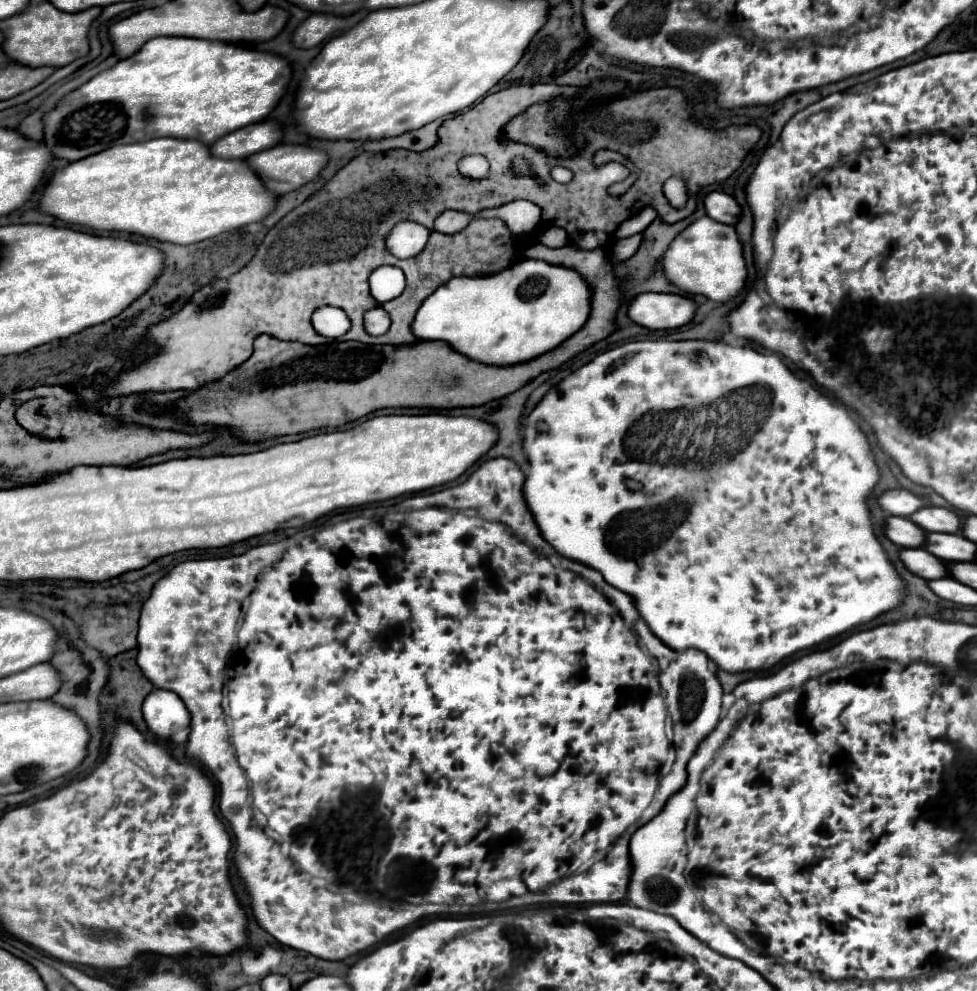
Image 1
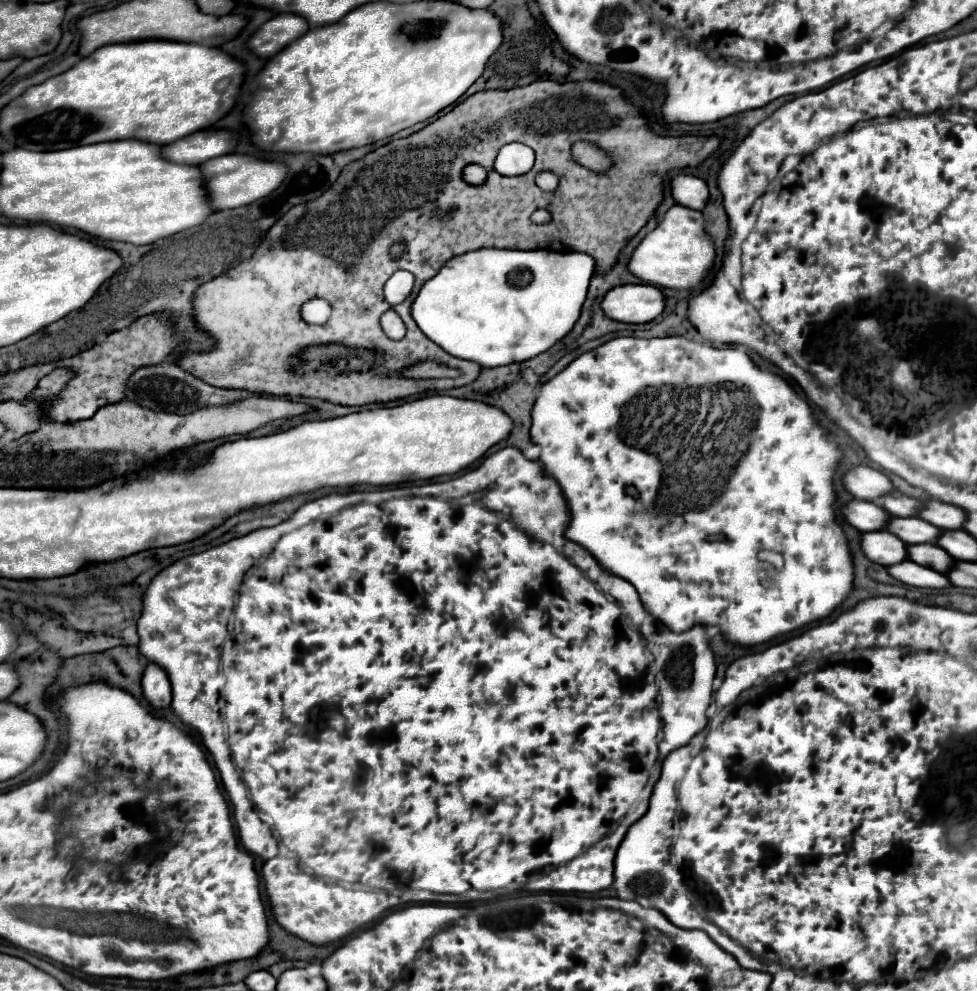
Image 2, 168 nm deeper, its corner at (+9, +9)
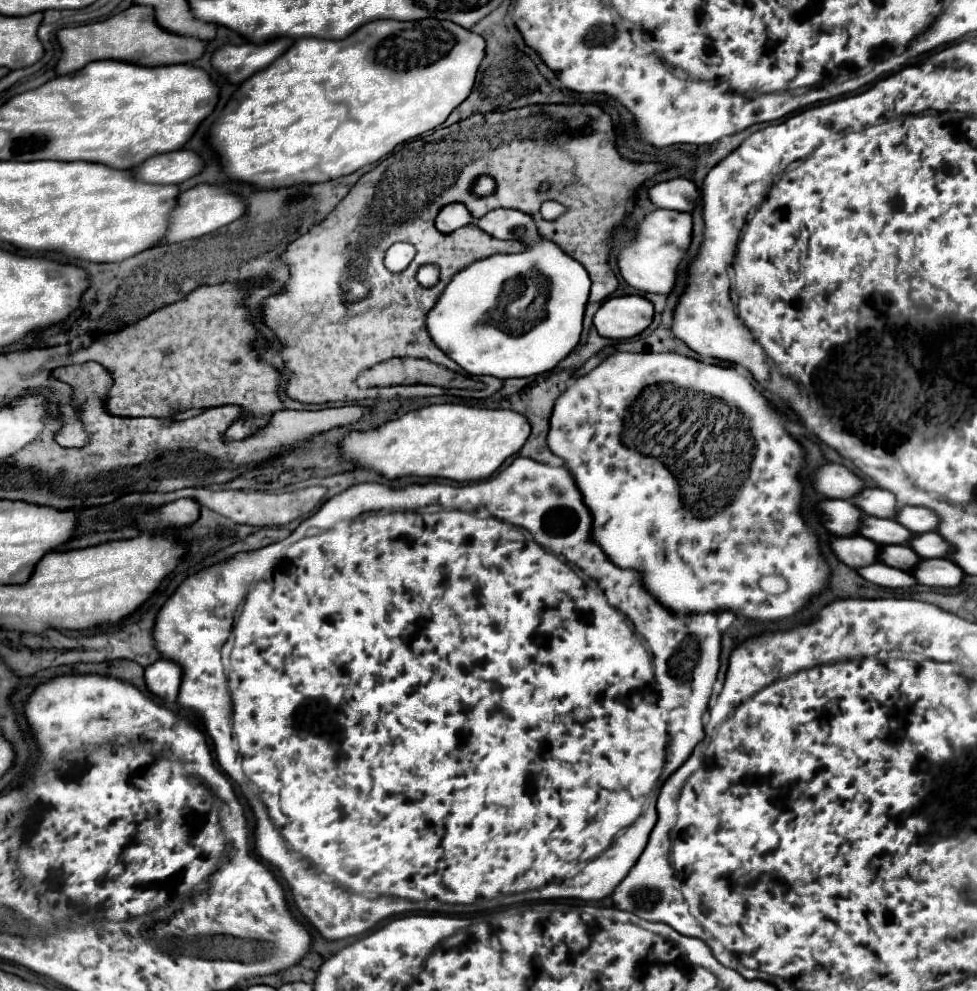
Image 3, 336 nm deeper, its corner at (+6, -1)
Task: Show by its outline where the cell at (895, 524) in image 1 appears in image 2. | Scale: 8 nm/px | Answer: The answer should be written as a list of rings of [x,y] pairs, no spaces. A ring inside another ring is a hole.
[[[850,500],[842,508],[844,520],[854,526],[860,532],[872,532],[884,528],[884,520],[888,520],[888,514],[874,502],[866,500]]]

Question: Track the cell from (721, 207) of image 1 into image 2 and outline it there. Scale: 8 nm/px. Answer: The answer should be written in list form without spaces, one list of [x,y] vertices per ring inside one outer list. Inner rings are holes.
[[[678,174],[670,182],[670,194],[676,204],[702,210],[708,202],[708,186],[704,180],[690,176],[690,174]]]

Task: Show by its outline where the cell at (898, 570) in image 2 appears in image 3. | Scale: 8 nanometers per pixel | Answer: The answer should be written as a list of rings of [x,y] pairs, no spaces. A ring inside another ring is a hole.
[[[875,562],[871,566],[865,566],[861,570],[857,570],[865,580],[877,584],[877,586],[885,586],[885,588],[909,588],[915,586],[915,576],[903,570],[895,570],[883,562]]]

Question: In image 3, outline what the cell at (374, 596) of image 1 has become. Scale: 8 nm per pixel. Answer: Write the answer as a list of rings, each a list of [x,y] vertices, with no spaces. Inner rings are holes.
[[[515,458],[505,470],[501,470],[495,478],[491,480],[483,480],[483,482],[475,482],[469,486],[453,486],[450,484],[439,484],[429,482],[426,484],[413,484],[407,486],[405,490],[391,490],[387,486],[381,484],[357,484],[351,486],[349,490],[333,496],[331,500],[327,500],[313,516],[309,516],[307,520],[303,520],[297,530],[291,536],[281,540],[280,542],[269,544],[265,548],[259,550],[251,550],[251,552],[239,552],[219,564],[213,564],[209,568],[199,570],[197,574],[187,576],[177,590],[167,598],[167,602],[161,606],[161,610],[157,612],[155,618],[155,628],[153,628],[153,640],[155,640],[155,648],[159,650],[159,654],[165,660],[177,662],[183,670],[183,680],[181,680],[181,690],[179,690],[179,706],[183,706],[185,710],[193,712],[205,732],[211,736],[213,744],[215,744],[215,754],[217,754],[217,762],[219,766],[225,770],[225,774],[236,782],[241,788],[244,796],[247,798],[248,803],[255,816],[255,852],[261,860],[269,862],[273,868],[279,870],[281,878],[285,880],[285,884],[289,886],[291,894],[293,894],[293,902],[295,908],[303,914],[303,918],[315,926],[319,930],[319,934],[327,940],[343,940],[343,938],[351,938],[351,936],[359,936],[371,928],[375,928],[375,924],[379,924],[383,918],[387,916],[395,916],[395,914],[405,914],[405,912],[443,912],[443,914],[473,914],[473,912],[491,911],[493,909],[509,906],[509,904],[519,904],[519,902],[531,902],[531,900],[563,900],[563,898],[577,898],[577,900],[585,900],[585,902],[593,902],[593,900],[601,900],[605,896],[609,896],[615,886],[627,876],[627,872],[631,870],[631,866],[637,862],[639,854],[643,852],[643,846],[647,844],[649,832],[655,826],[657,820],[657,812],[655,812],[655,800],[659,794],[659,788],[663,784],[663,780],[673,774],[693,752],[695,744],[703,740],[703,712],[709,706],[709,696],[711,696],[711,688],[713,682],[717,678],[717,670],[719,670],[719,650],[721,650],[721,634],[717,632],[717,614],[695,614],[695,616],[675,616],[671,612],[667,612],[659,602],[655,602],[643,588],[639,582],[639,576],[631,570],[621,570],[615,564],[611,564],[605,554],[601,552],[601,548],[597,544],[591,542],[591,528],[592,516],[587,510],[587,506],[581,500],[581,494],[571,478],[571,474],[567,472],[567,468],[551,468],[545,464],[539,464],[531,458]],[[549,478],[551,478],[551,488],[549,488]],[[401,492],[401,494],[399,494]],[[355,518],[355,520],[353,520]],[[499,518],[499,520],[497,520]],[[509,522],[509,524],[507,524]],[[527,534],[527,536],[525,536]],[[529,534],[533,538],[529,538]],[[309,536],[309,538],[305,538]],[[557,536],[557,538],[555,538]],[[561,536],[561,538],[559,538]],[[565,536],[565,538],[563,538]],[[303,538],[303,540],[301,540]],[[299,540],[299,542],[297,542]],[[537,540],[537,542],[535,542]],[[538,543],[538,544],[537,544]],[[541,545],[541,546],[539,546]],[[543,546],[547,550],[543,550]],[[517,556],[519,556],[519,568],[517,568]],[[558,556],[562,556],[566,562],[559,560]],[[503,558],[503,562],[501,562]],[[569,558],[569,560],[567,560]],[[583,562],[583,568],[581,568]],[[567,566],[567,568],[565,568]],[[271,568],[271,570],[269,570]],[[572,569],[572,570],[571,570]],[[521,570],[521,572],[517,572]],[[575,572],[578,572],[578,575]],[[519,574],[519,576],[517,576]],[[529,576],[537,582],[529,582]],[[590,581],[590,586],[586,586]],[[589,587],[589,589],[588,589]],[[537,594],[537,596],[535,596]],[[611,602],[611,604],[609,604]],[[615,606],[615,608],[613,608]],[[235,628],[235,646],[233,646],[233,656],[229,658],[229,676],[223,670],[221,664],[221,648],[227,642],[229,634]],[[638,636],[638,638],[635,638]],[[640,639],[640,640],[639,640]],[[641,640],[645,640],[642,641]],[[679,642],[681,642],[681,654],[679,652]],[[642,643],[642,644],[641,644]],[[655,678],[661,684],[661,698],[665,702],[673,702],[673,708],[669,710],[669,724],[665,724],[661,714],[655,714],[657,706],[655,706]],[[327,716],[329,716],[329,728],[327,728]],[[667,730],[671,730],[671,738],[669,738]],[[669,739],[669,746],[668,744]],[[667,746],[667,766],[663,768],[663,762],[666,758]],[[351,758],[351,762],[349,762]],[[663,768],[663,780],[659,778]],[[245,774],[245,776],[243,776]],[[351,774],[361,774],[361,776],[349,776]],[[247,778],[247,780],[245,780]],[[659,778],[659,782],[655,784],[655,780]],[[655,784],[655,790],[651,790]],[[651,792],[651,794],[649,794]],[[649,794],[649,798],[647,798]],[[647,798],[647,800],[645,800]],[[263,804],[267,808],[263,808]],[[271,816],[271,818],[269,818]],[[637,818],[637,820],[635,820]],[[275,824],[281,828],[277,828]],[[629,826],[629,828],[627,828]],[[283,834],[283,836],[281,836]],[[615,838],[615,840],[613,840]],[[612,842],[612,843],[611,843]],[[611,844],[611,846],[609,846]],[[609,846],[609,848],[607,848]],[[605,848],[607,848],[605,850]],[[605,850],[605,852],[603,852]],[[603,852],[603,853],[601,853]],[[597,854],[600,854],[597,858]],[[593,858],[593,860],[591,860]],[[590,860],[590,861],[587,861]],[[584,868],[584,869],[583,869]],[[317,870],[317,872],[315,872]],[[339,884],[339,886],[335,886]],[[475,902],[475,904],[471,904]],[[447,903],[447,904],[444,904]],[[455,904],[455,906],[449,906]],[[459,904],[469,904],[469,906],[459,906]],[[323,922],[331,922],[331,926],[327,926],[327,930],[323,930]]]

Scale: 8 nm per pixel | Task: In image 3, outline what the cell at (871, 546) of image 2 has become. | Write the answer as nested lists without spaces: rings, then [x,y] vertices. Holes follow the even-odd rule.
[[[861,534],[855,536],[841,536],[841,538],[833,538],[831,546],[835,550],[835,554],[839,556],[841,562],[847,562],[847,566],[851,568],[863,568],[869,564],[875,564],[879,560],[879,552],[881,546],[871,542],[869,538],[863,538]]]

